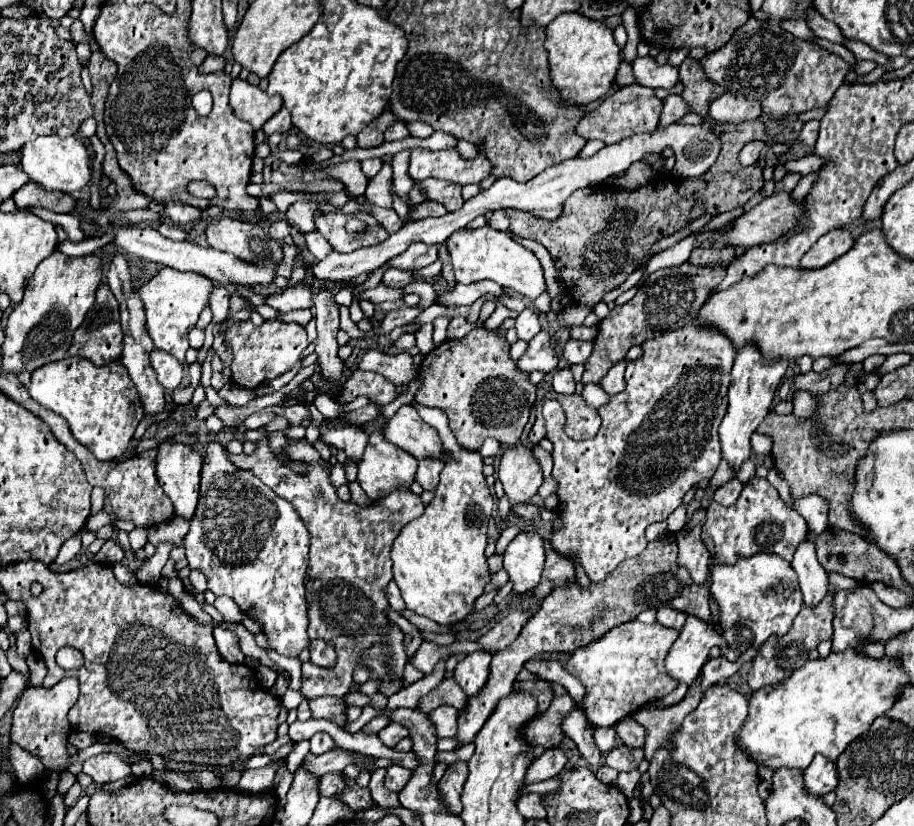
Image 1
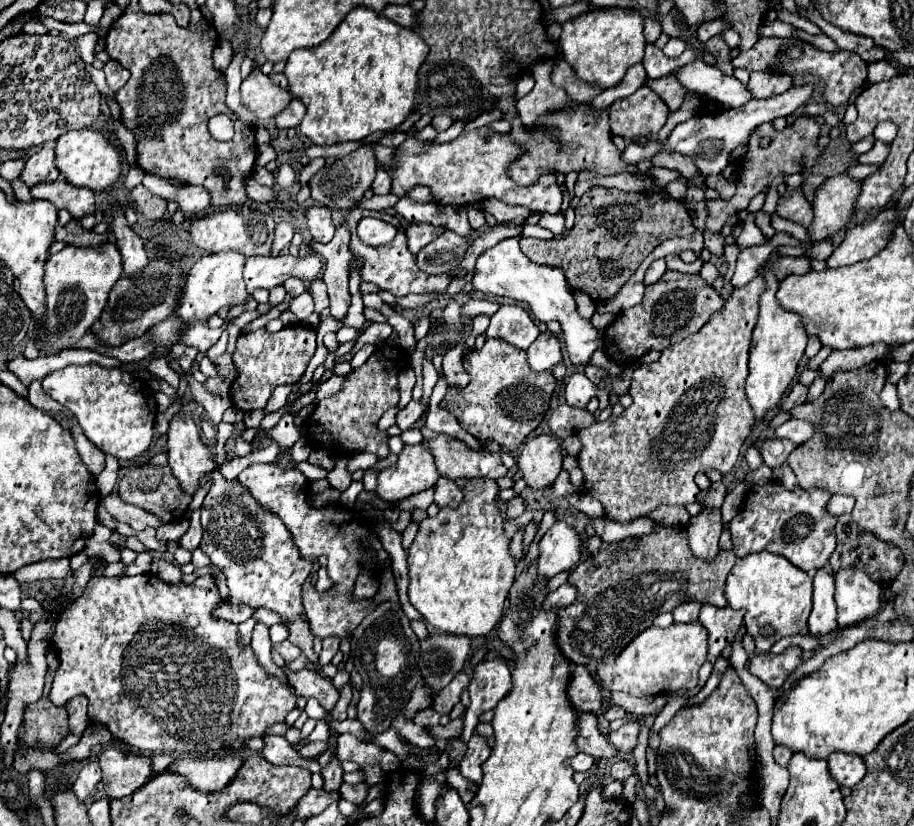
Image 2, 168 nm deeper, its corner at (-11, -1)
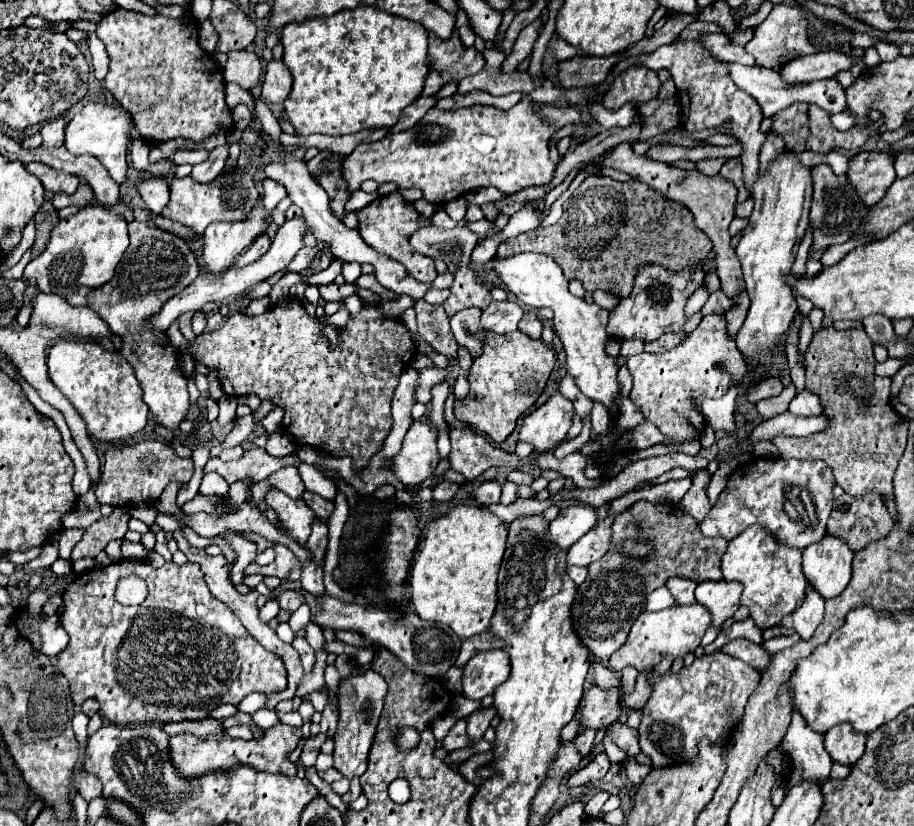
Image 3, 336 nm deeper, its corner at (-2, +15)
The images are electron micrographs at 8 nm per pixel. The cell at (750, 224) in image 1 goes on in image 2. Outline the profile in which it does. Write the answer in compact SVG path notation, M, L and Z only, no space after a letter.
M839 174L829 178L815 192L813 226L807 230L809 236L819 242L825 240L839 230L845 230L855 218L855 200L861 192L863 180L853 180L847 174Z

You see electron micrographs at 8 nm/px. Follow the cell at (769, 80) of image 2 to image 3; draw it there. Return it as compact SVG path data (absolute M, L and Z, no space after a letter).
M778 4L772 8L768 18L756 28L754 38L744 46L750 56L754 56L756 66L762 68L780 68L786 58L796 58L796 56L806 56L812 52L818 52L820 48L810 44L806 38L806 16L804 10L798 6L788 6L788 4Z

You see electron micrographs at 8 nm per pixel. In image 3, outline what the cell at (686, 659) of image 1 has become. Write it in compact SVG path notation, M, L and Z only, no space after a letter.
M700 582L696 586L696 602L712 612L712 626L720 628L740 606L742 584L738 582Z

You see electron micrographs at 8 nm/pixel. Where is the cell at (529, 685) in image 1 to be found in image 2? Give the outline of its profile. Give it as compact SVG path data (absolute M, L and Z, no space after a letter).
M577 666L569 684L569 700L581 712L599 712L603 708L603 692L595 676L585 668Z

